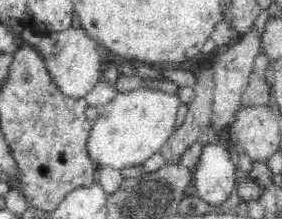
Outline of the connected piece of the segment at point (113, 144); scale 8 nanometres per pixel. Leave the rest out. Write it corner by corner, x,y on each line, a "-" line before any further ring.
148,87
119,92
107,105
99,108
99,115
92,123
88,140
90,157
102,167
121,169
139,165
153,152
159,152
161,145
172,135
179,106
178,93

